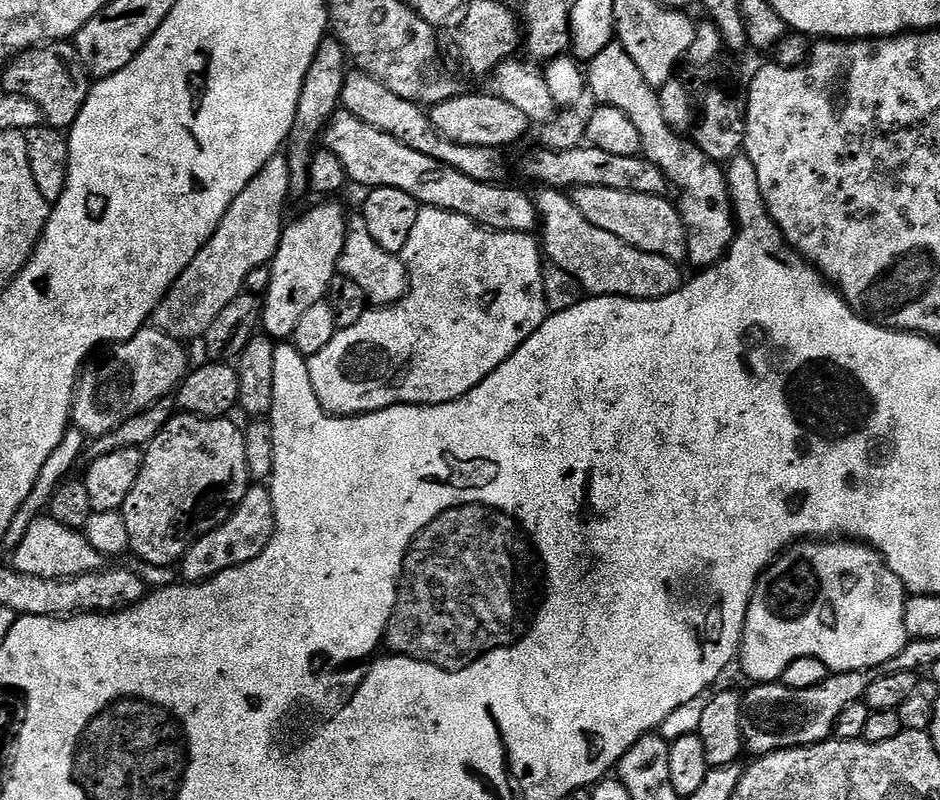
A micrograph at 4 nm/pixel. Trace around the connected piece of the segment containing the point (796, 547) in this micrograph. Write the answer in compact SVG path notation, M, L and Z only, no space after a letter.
M809 538L803 542L797 542L784 549L776 557L773 564L760 576L760 581L756 584L756 589L751 598L748 599L748 613L744 623L744 636L740 640L740 650L738 653L738 664L744 667L746 675L756 684L771 684L779 681L780 676L798 658L818 658L828 667L829 673L837 672L863 672L871 673L871 668L883 669L890 663L898 653L908 644L910 637L906 634L904 625L904 601L906 599L906 589L902 581L889 570L884 563L880 553L869 548L863 542L849 542L843 538L832 538L825 542L823 539Z

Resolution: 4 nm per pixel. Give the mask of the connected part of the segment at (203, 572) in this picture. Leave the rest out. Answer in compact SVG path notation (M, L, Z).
M264 486L249 487L242 502L236 505L229 516L232 517L225 524L218 525L213 532L208 530L197 536L186 550L184 559L179 561L179 575L187 583L198 584L201 580L211 580L222 570L230 570L258 558L258 554L262 554L262 550L270 542L272 533L276 531L272 494Z

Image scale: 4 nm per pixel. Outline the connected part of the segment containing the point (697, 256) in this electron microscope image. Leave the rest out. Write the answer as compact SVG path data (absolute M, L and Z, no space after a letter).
M613 42L586 64L586 88L600 106L622 110L638 126L643 155L668 179L673 189L680 191L678 207L682 222L688 228L688 259L696 270L703 270L724 259L738 231L734 223L732 198L728 194L728 178L725 169L706 154L691 139L672 131L660 109L657 89L651 88L642 78L638 66L626 54L626 50Z

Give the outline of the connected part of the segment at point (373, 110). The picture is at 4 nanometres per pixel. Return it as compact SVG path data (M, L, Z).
M352 70L344 77L342 98L343 111L354 114L362 122L390 134L402 146L410 146L410 150L418 150L418 154L426 154L426 158L434 158L434 162L442 162L450 166L450 170L458 170L458 174L466 174L466 178L474 178L483 184L491 184L500 172L501 153L495 148L482 146L462 146L458 142L443 140L434 130L429 113L415 100L398 98L394 90L390 90L373 76L362 71Z

